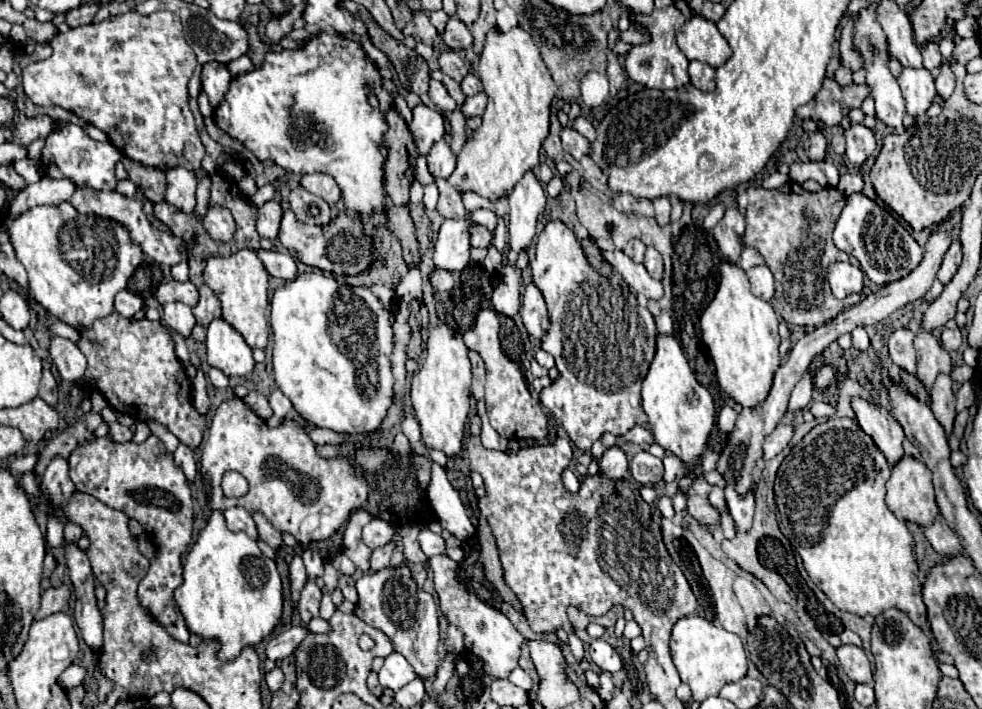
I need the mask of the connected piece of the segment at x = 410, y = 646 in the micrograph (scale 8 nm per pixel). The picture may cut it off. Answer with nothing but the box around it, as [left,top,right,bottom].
[354,566,438,678]

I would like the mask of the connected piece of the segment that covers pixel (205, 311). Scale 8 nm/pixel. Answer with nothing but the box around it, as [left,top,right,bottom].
[192,290,222,328]

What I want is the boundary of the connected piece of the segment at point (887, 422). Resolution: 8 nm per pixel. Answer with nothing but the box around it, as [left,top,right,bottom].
[852,398,904,466]

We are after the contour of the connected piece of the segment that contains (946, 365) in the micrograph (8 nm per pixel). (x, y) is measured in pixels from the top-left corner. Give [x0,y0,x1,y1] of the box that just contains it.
[914,330,952,390]

